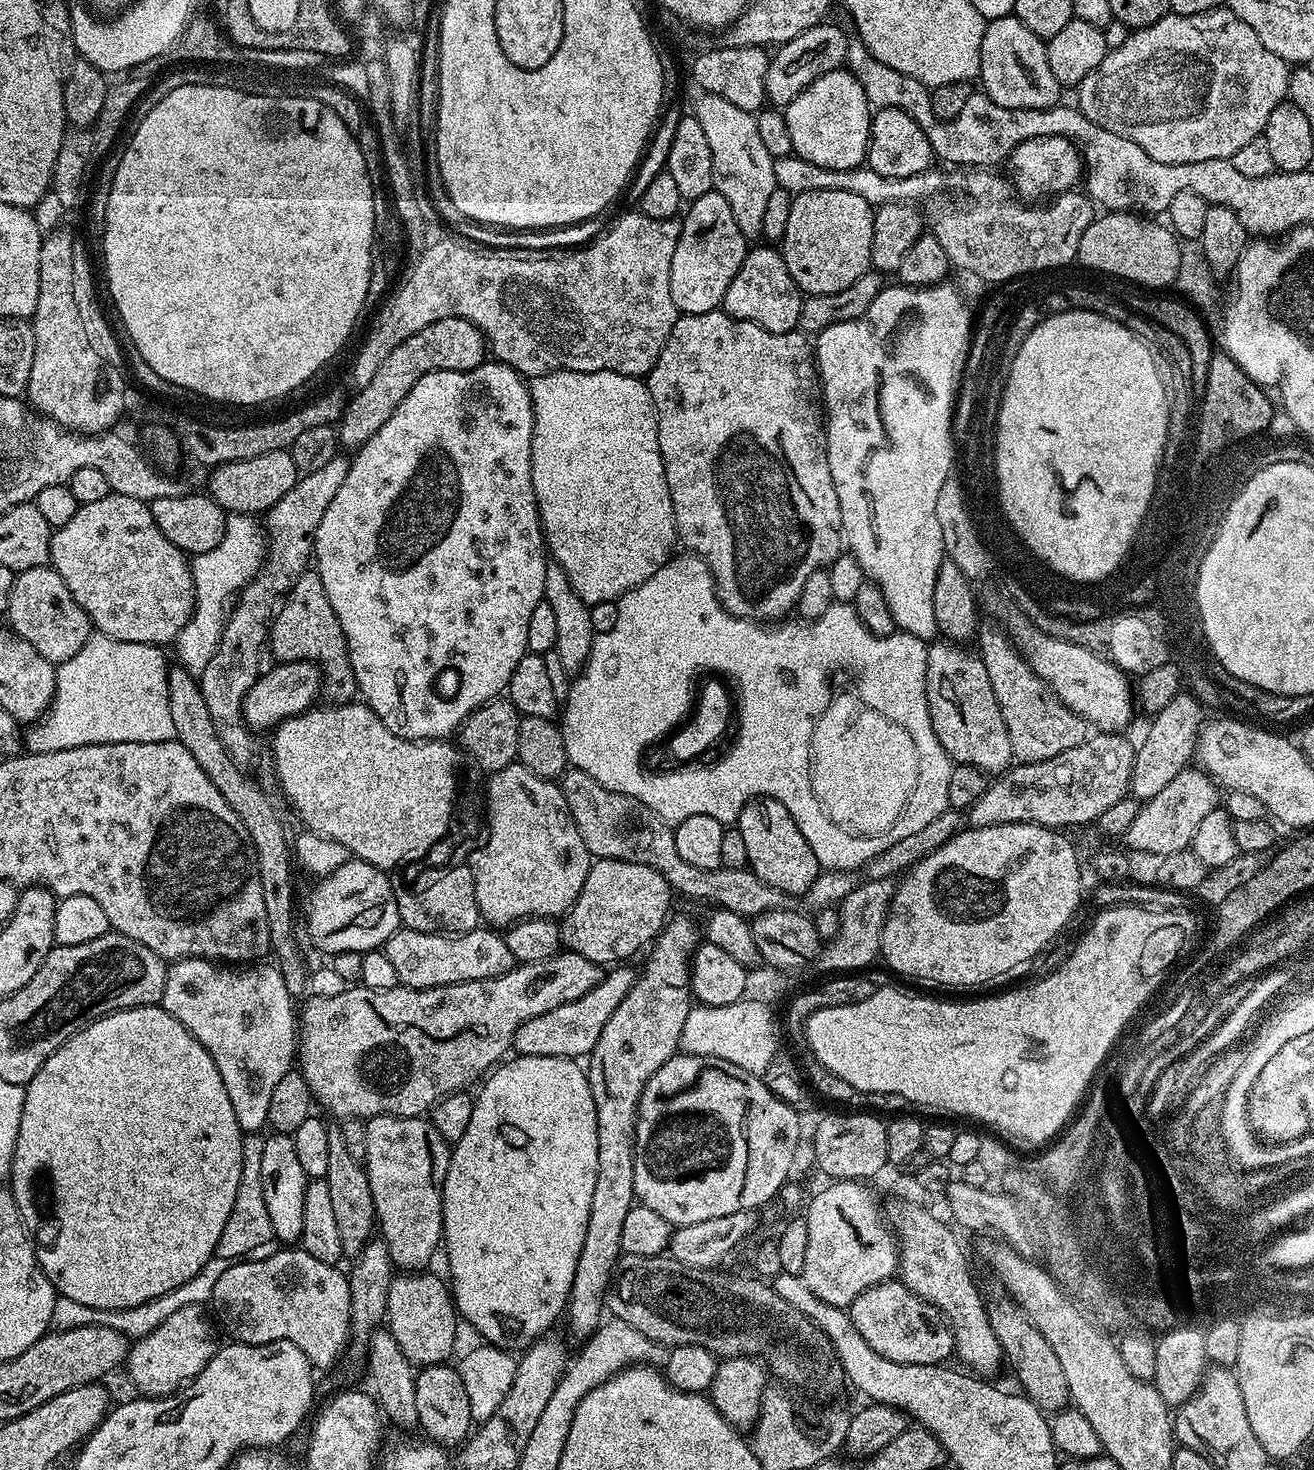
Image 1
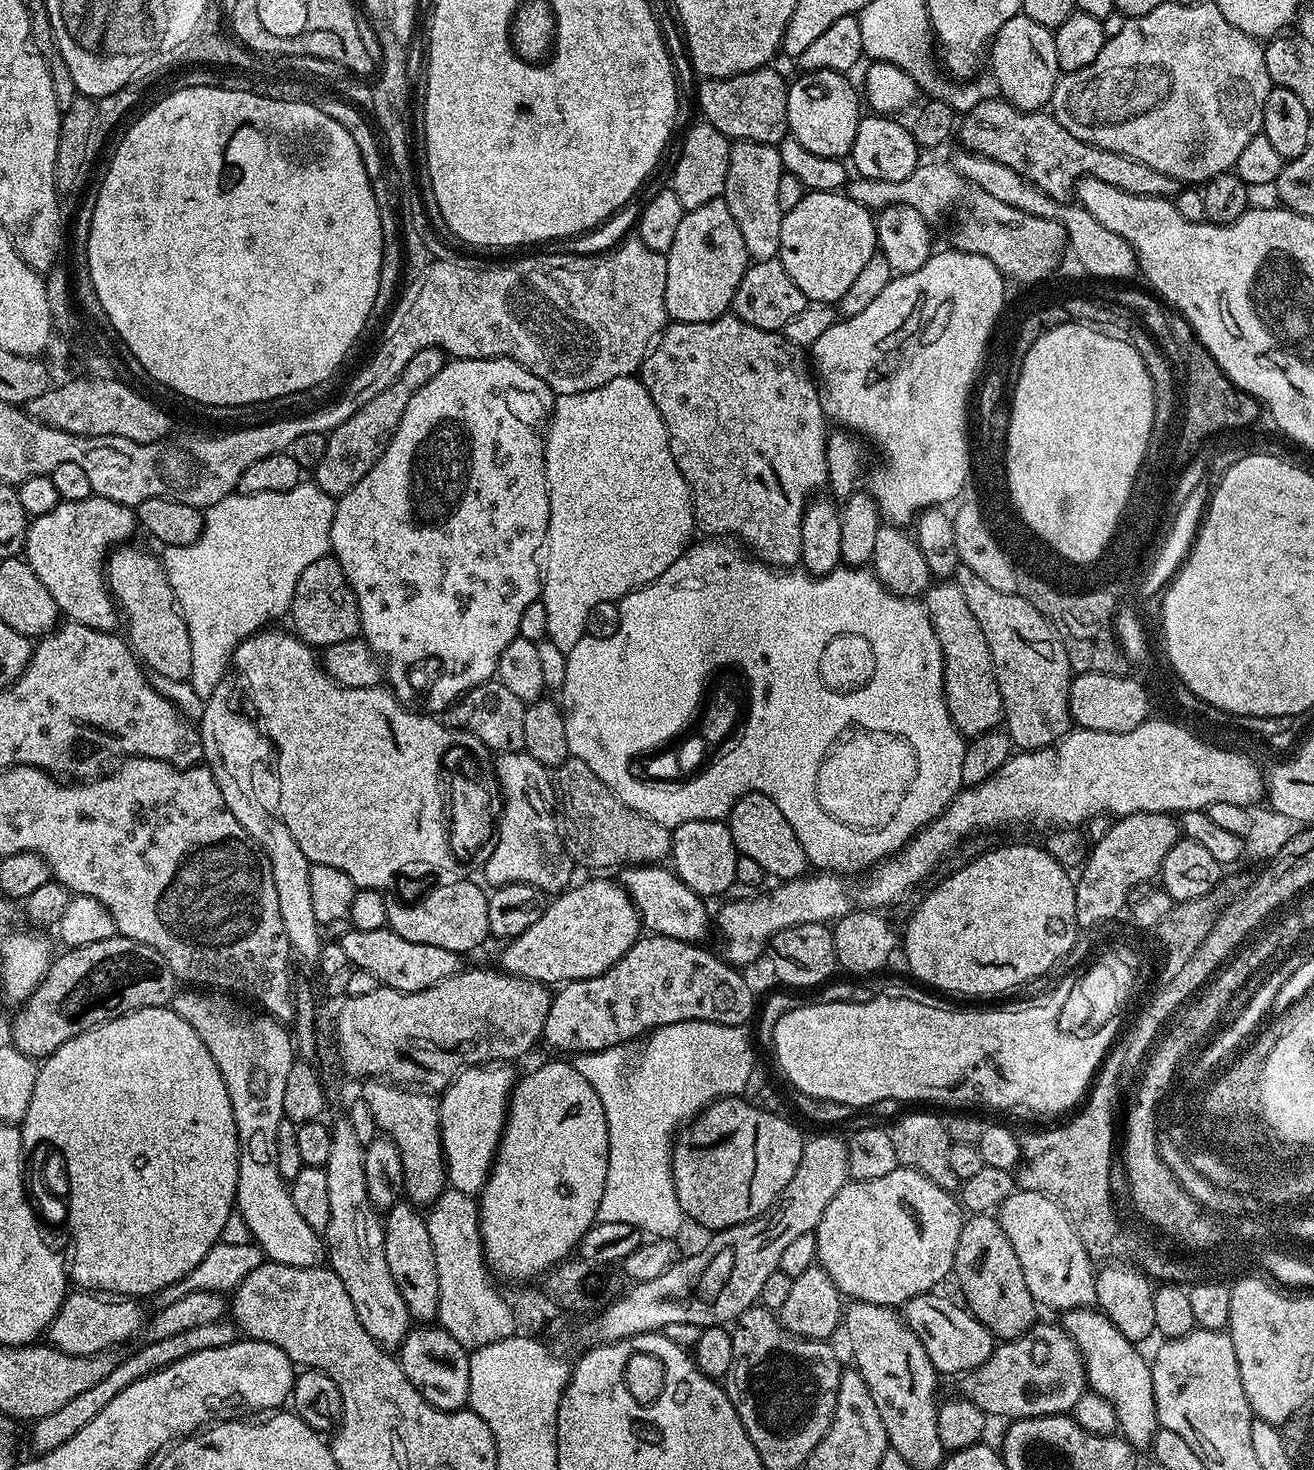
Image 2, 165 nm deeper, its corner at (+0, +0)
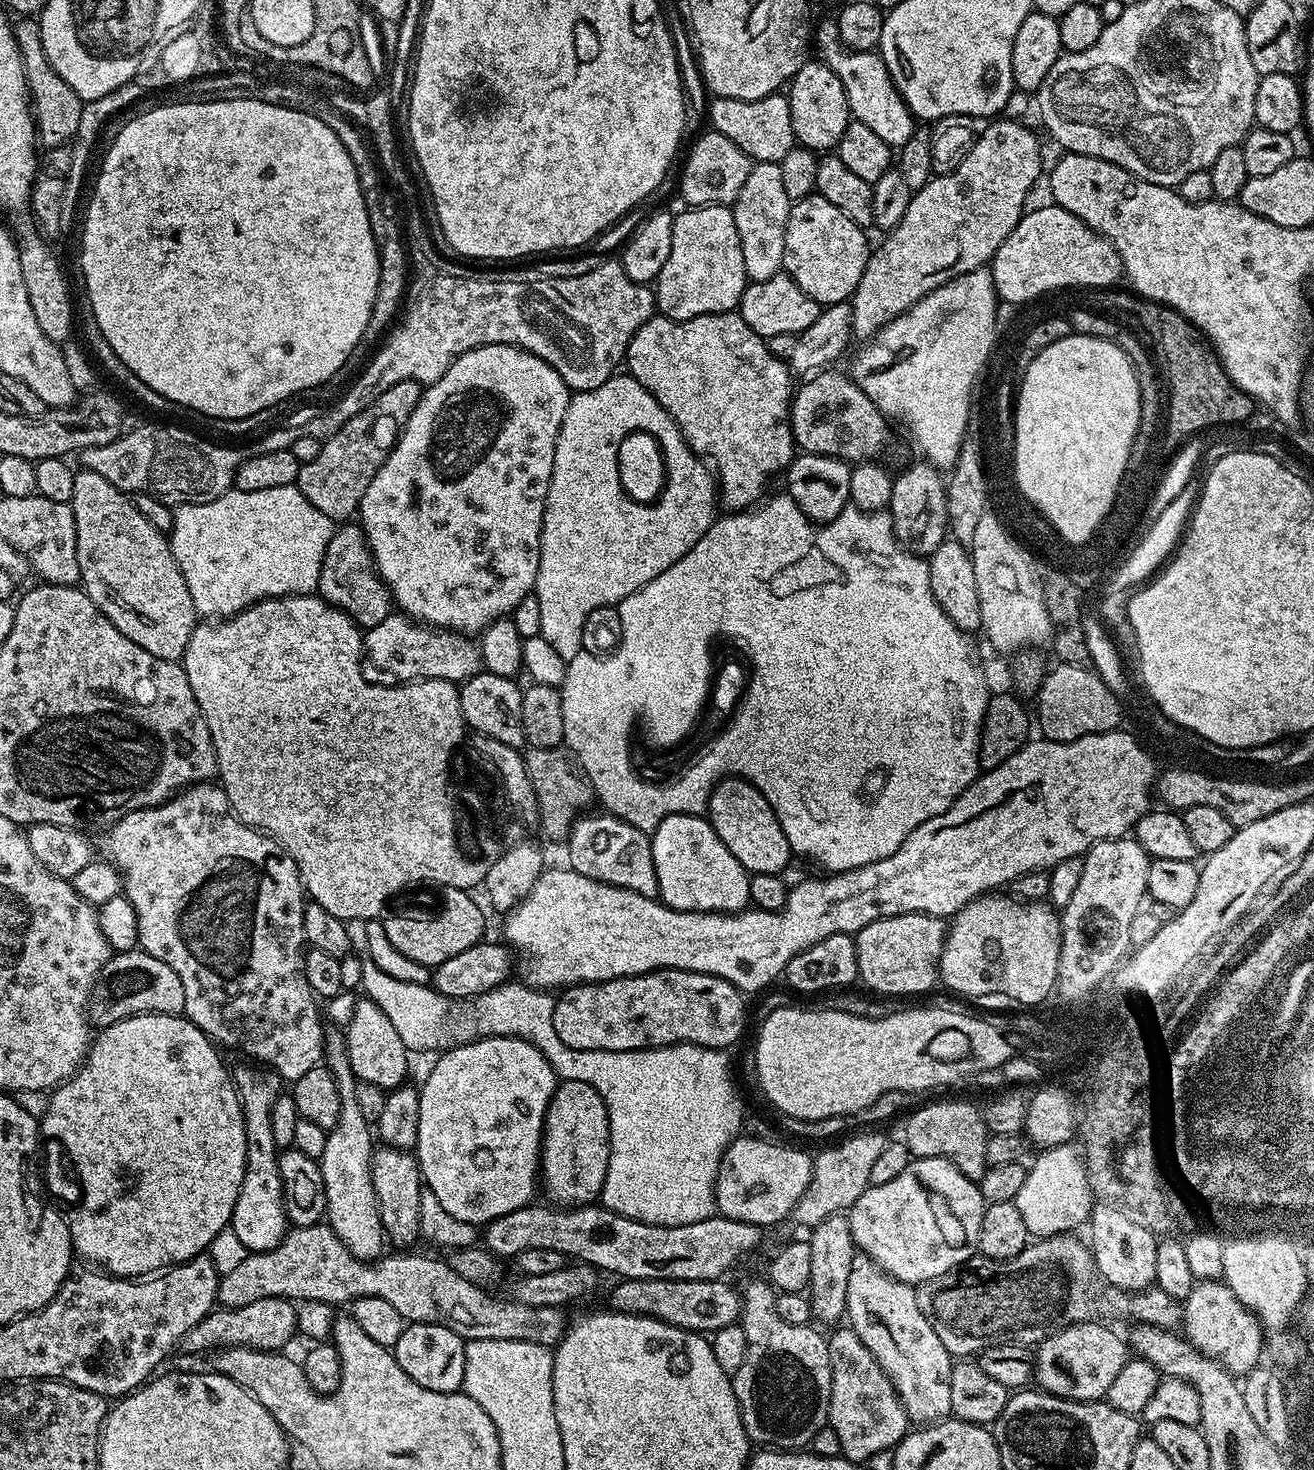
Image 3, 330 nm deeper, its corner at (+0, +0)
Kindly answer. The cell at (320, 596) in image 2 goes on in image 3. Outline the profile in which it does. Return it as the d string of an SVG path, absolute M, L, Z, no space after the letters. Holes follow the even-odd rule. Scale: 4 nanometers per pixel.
M344 522L333 531L330 542L326 546L326 554L322 558L322 570L316 592L321 600L325 600L327 604L332 604L338 610L345 612L354 623L359 624L364 630L378 626L378 622L382 622L382 618L393 615L394 601L387 586L384 585L384 580L376 573L376 563L372 557L372 551L368 549L368 540L364 537L363 527L359 523Z

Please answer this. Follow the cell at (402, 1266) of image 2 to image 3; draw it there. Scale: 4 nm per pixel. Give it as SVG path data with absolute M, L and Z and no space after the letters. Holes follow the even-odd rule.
M380 1146L372 1154L372 1181L378 1198L378 1210L387 1239L397 1244L397 1249L408 1250L416 1239L421 1239L420 1219L422 1177L420 1164L411 1151L391 1146Z

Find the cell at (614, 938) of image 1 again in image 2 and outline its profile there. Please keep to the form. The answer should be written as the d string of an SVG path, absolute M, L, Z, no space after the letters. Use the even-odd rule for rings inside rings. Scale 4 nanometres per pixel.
M615 879L612 880L588 880L585 884L577 883L575 886L569 887L567 890L559 893L555 897L556 900L545 907L542 918L538 918L538 922L534 922L534 926L530 926L530 930L525 930L523 934L518 934L512 940L507 941L503 945L504 948L500 952L500 964L499 967L503 971L508 972L511 976L521 976L527 980L537 980L539 984L545 986L563 986L568 983L569 980L589 980L595 976L600 976L606 969L612 968L623 958L631 948L636 944L636 941L640 939L642 935L642 925L640 922L640 915L638 910L634 906L634 902L626 894L626 890Z

